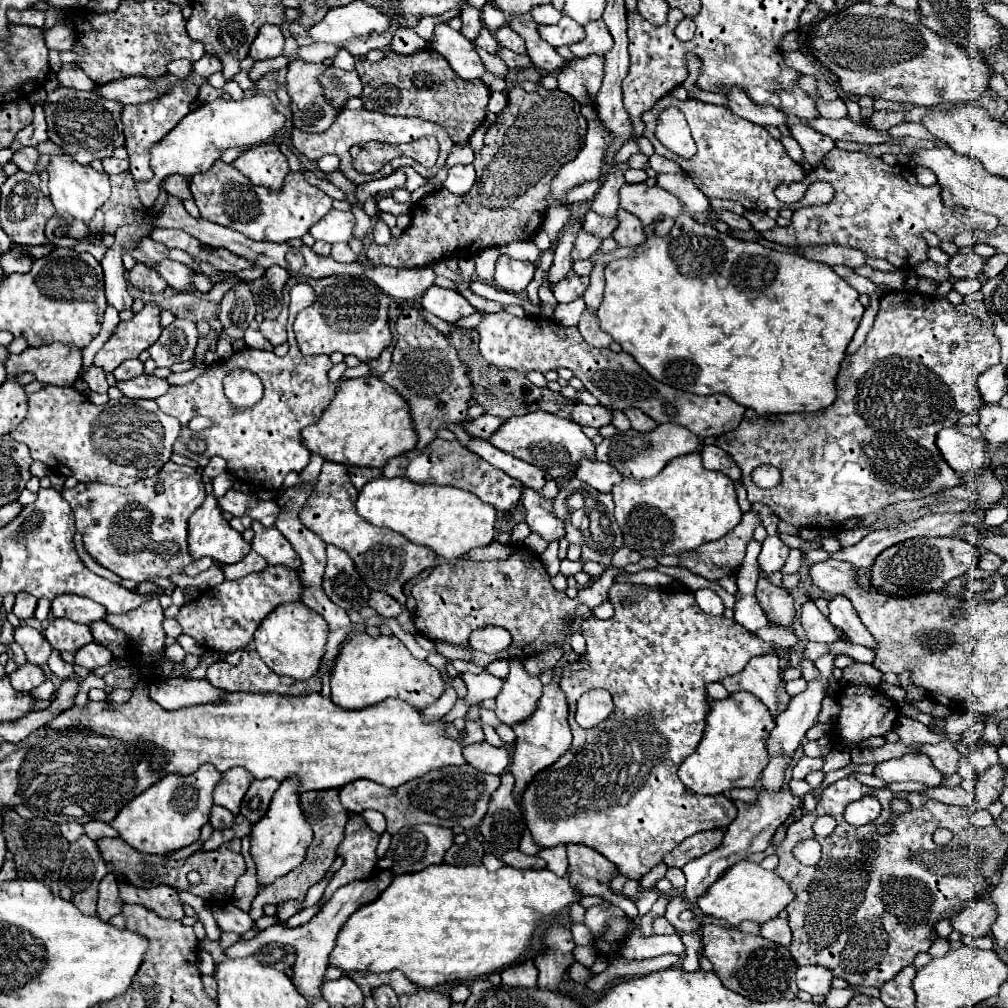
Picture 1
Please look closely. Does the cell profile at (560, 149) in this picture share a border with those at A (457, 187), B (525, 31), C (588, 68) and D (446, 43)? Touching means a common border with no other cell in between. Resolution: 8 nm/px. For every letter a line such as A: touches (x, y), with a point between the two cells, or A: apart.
A: touches (469, 188)
B: touches (538, 70)
C: touches (569, 95)
D: apart

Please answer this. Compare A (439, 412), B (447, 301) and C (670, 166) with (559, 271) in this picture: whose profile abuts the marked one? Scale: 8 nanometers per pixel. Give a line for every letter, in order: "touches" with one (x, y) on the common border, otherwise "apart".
A: apart
B: apart
C: apart

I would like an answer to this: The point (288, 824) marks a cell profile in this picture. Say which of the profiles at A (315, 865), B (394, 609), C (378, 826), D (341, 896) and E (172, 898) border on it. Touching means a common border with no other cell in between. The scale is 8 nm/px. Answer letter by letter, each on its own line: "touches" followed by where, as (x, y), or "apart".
A: touches (307, 846)
B: apart
C: apart
D: apart
E: apart

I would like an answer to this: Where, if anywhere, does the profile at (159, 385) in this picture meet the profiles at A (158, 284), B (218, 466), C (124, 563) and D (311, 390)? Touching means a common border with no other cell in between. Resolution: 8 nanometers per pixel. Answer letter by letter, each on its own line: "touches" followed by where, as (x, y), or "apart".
A: apart
B: apart
C: apart
D: touches (163, 394)

